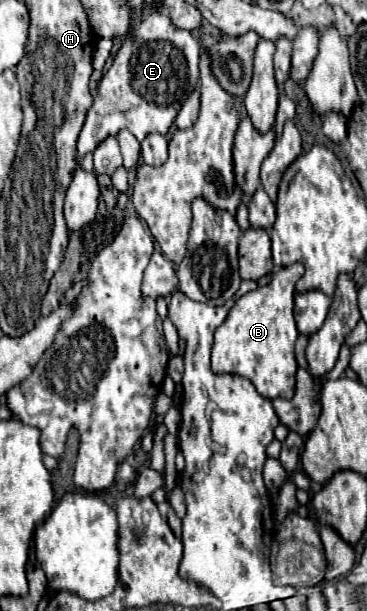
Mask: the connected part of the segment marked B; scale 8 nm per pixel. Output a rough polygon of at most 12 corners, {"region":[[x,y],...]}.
{"region":[[301,263],[235,301],[213,373],[269,401],[295,395]]}

